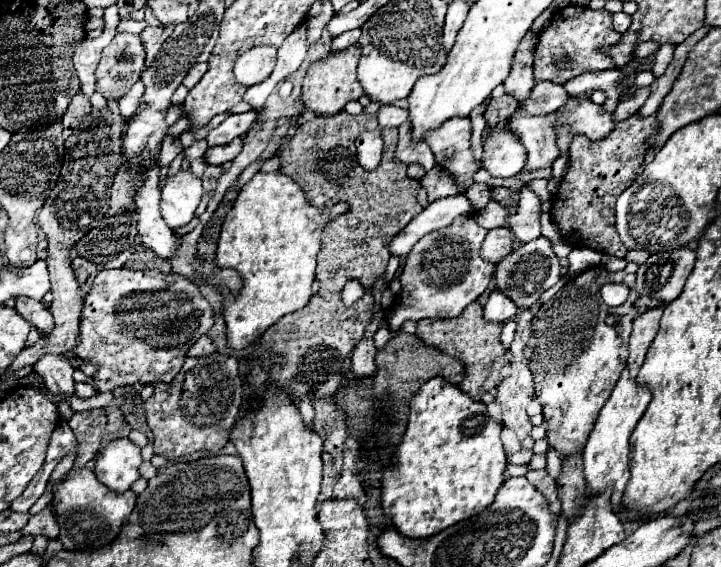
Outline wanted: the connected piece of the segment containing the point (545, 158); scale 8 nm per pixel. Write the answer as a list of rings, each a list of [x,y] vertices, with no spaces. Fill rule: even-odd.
[[[518,110],[510,118],[510,130],[520,138],[524,148],[528,150],[526,170],[534,168],[550,168],[558,156],[556,136],[554,136],[556,116],[528,116]]]

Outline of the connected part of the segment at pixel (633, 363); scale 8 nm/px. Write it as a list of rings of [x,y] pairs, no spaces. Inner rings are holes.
[[[660,304],[652,310],[646,310],[644,314],[640,314],[634,320],[634,330],[630,336],[630,358],[628,358],[628,370],[630,370],[632,378],[638,376],[638,370],[644,364],[646,352],[648,352],[654,336],[658,334],[658,322],[662,318],[664,308],[666,308],[666,304]]]

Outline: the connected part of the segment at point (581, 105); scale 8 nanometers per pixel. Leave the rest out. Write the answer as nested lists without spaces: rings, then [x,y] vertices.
[[[570,98],[556,114],[560,116],[556,126],[566,124],[572,132],[584,132],[590,140],[604,140],[616,128],[614,114],[606,112],[590,98]]]

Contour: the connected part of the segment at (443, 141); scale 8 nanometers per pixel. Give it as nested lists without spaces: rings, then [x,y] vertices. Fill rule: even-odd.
[[[454,116],[446,120],[440,128],[430,130],[426,134],[426,144],[436,156],[436,164],[448,170],[456,184],[468,188],[472,184],[474,172],[480,170],[480,162],[476,162],[472,154],[472,124],[466,116]]]

